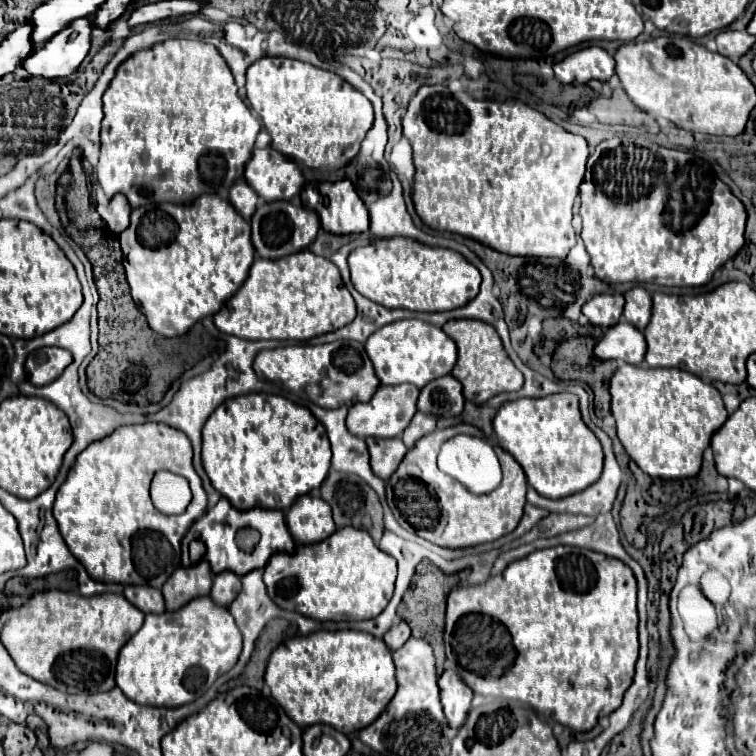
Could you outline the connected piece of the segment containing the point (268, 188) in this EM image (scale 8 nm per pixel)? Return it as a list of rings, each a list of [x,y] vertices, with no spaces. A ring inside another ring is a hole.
[[[271,147],[253,151],[245,167],[245,179],[265,201],[293,199],[305,185],[297,163]]]

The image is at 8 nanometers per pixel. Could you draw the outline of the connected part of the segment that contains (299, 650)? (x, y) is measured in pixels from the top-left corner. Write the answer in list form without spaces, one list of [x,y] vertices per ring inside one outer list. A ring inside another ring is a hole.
[[[349,629],[315,631],[283,641],[269,657],[265,683],[301,729],[323,723],[343,735],[371,725],[397,691],[395,667],[385,641]]]

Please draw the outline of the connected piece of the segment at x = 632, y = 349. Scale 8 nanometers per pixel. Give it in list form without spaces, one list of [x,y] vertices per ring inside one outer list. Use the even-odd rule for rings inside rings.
[[[619,321],[609,327],[605,335],[595,345],[595,357],[599,359],[615,359],[629,365],[639,365],[645,357],[645,337],[639,329],[631,327],[627,321]]]

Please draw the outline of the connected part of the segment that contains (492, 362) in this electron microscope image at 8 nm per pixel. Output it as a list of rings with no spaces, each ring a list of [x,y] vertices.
[[[451,319],[443,325],[443,331],[457,343],[459,359],[451,371],[463,385],[463,395],[475,405],[483,405],[487,399],[503,391],[519,391],[523,387],[523,375],[505,353],[501,339],[493,325],[479,319]]]

